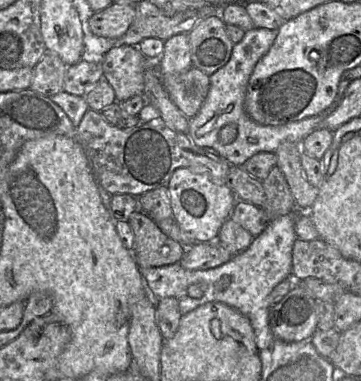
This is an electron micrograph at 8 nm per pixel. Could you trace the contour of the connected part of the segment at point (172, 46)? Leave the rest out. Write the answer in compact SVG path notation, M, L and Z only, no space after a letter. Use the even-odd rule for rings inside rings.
M187 33L174 35L164 42L164 50L158 60L158 66L162 75L180 74L193 66Z

